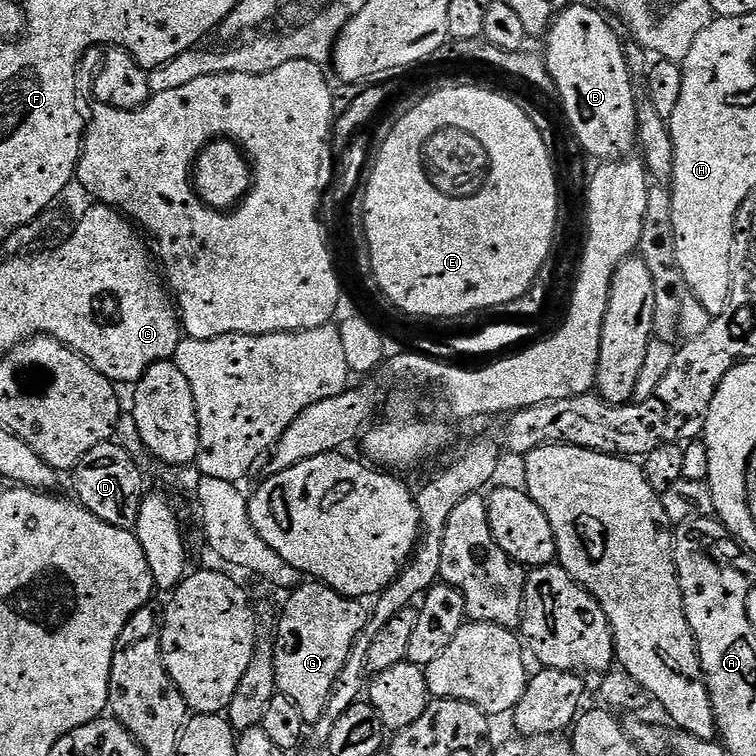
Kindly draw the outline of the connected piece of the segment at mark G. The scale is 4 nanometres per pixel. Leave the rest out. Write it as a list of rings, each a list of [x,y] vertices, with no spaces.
[[[319,582],[301,583],[289,596],[292,597],[280,612],[272,646],[276,686],[279,695],[290,698],[298,706],[305,725],[313,726],[327,710],[334,680],[345,666],[369,613],[359,599],[343,596]]]

